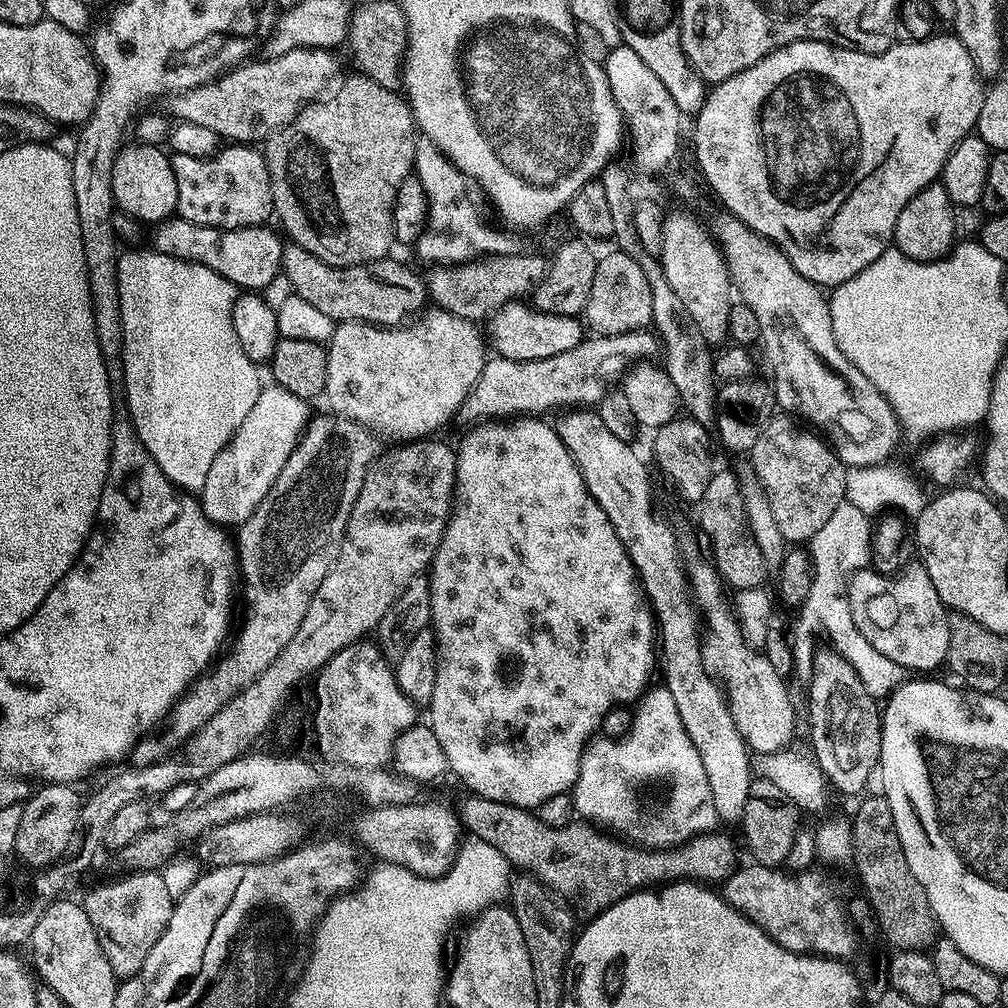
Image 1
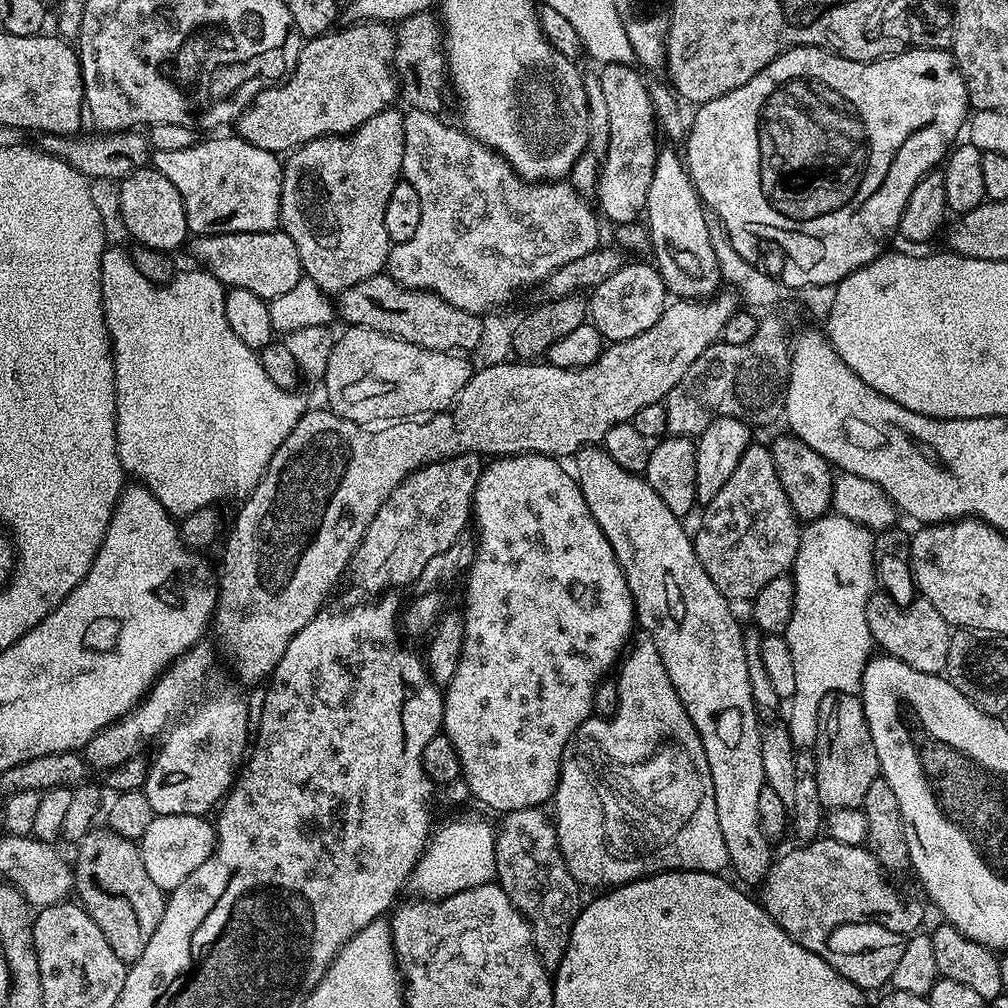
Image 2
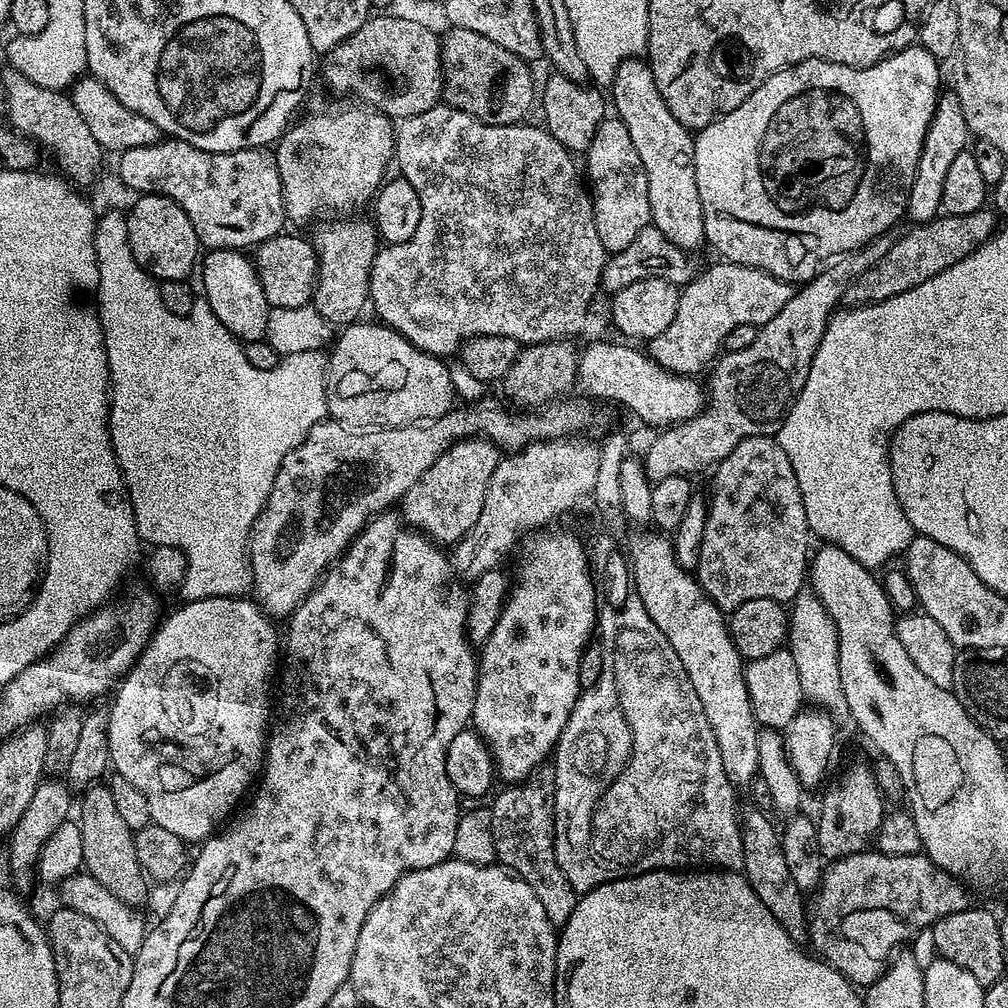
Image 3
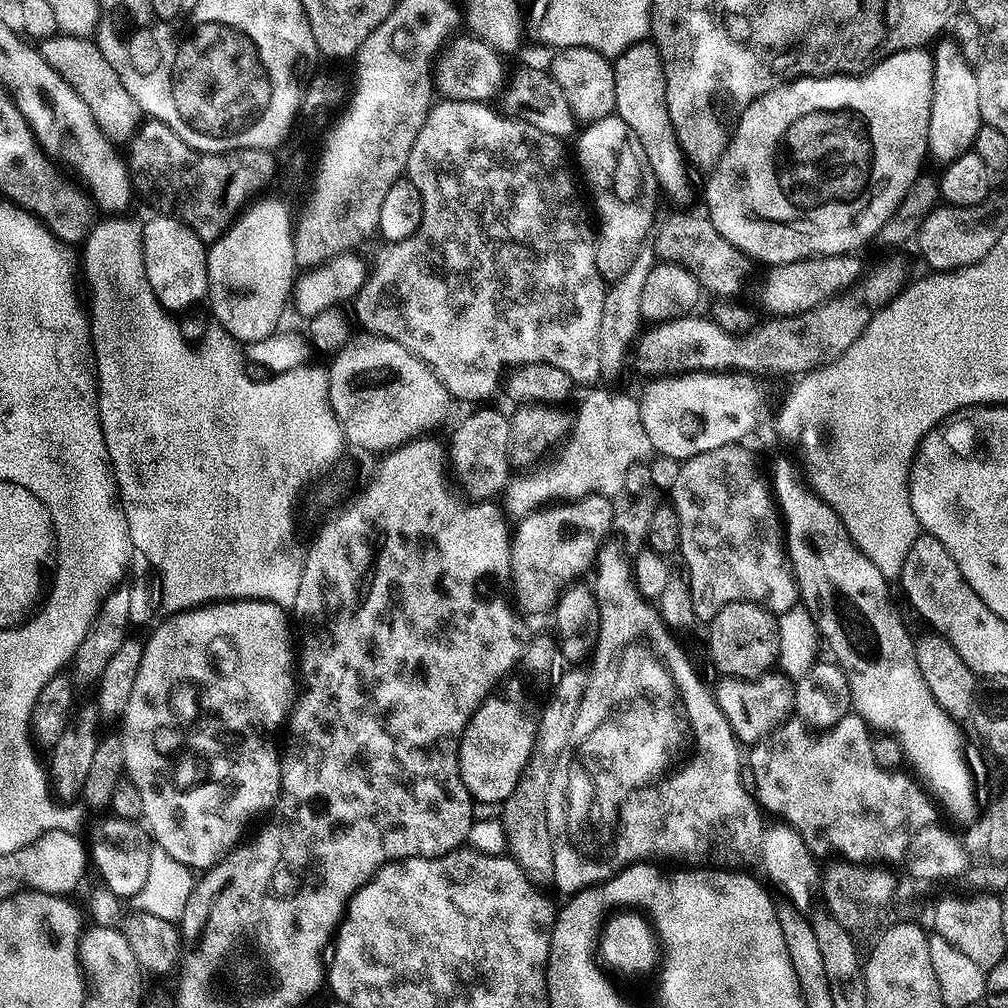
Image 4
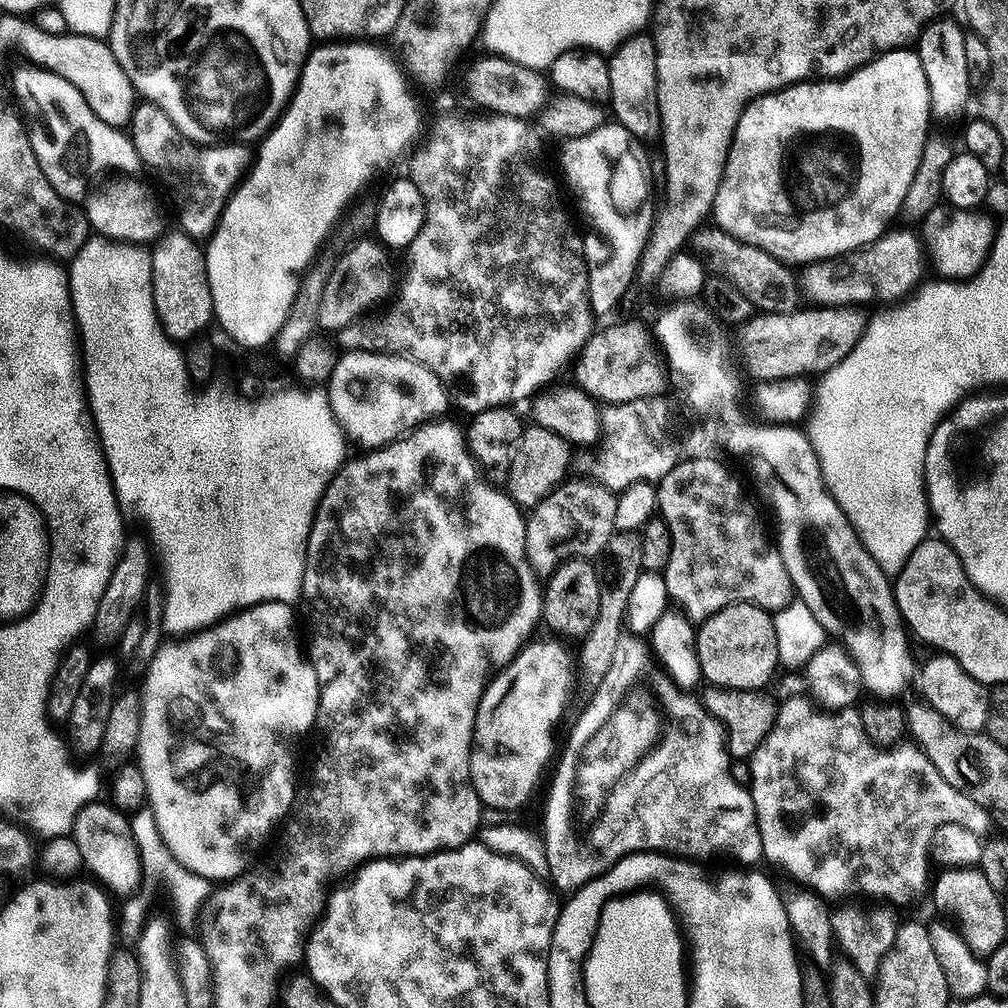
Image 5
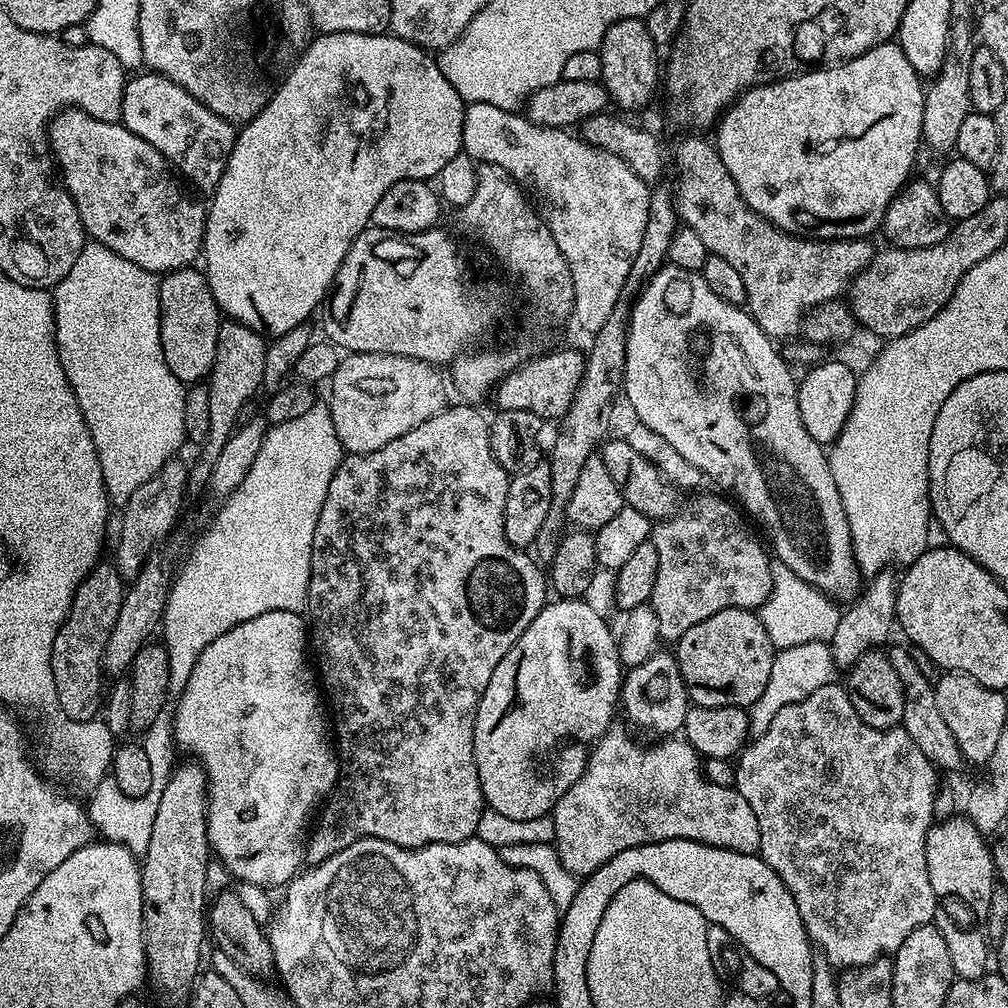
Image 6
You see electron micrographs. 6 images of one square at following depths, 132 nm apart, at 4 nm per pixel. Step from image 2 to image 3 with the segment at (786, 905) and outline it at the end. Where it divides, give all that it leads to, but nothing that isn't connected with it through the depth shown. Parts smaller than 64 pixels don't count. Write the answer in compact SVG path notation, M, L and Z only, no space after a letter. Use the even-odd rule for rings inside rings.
M865 850L843 860L833 860L825 867L806 916L811 951L831 968L837 968L854 986L873 984L885 968L862 966L858 952L846 952L846 942L842 942L842 936L836 936L836 928L844 918L856 912L884 910L890 912L894 920L900 920L902 928L913 937L924 928L931 928L945 914L966 910L970 906L968 895L969 889L961 881L948 875L923 854L888 856L877 850Z

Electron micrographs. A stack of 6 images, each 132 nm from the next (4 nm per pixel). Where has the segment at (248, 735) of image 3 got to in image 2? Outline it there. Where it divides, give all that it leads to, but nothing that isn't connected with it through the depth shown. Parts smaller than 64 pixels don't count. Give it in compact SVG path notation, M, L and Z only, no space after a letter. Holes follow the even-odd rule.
M208 642L195 644L186 654L177 660L157 678L147 696L120 720L115 720L111 726L104 728L82 750L85 757L92 756L93 765L104 763L104 766L125 764L129 758L141 751L140 743L156 736L168 724L168 716L184 716L164 736L156 757L151 757L148 766L148 777L142 791L146 798L150 798L150 806L157 816L166 814L190 814L204 816L208 811L215 809L227 796L232 787L250 748L250 724L248 728L248 704L241 689L235 683L228 684L220 664L216 661L217 649L211 648Z

